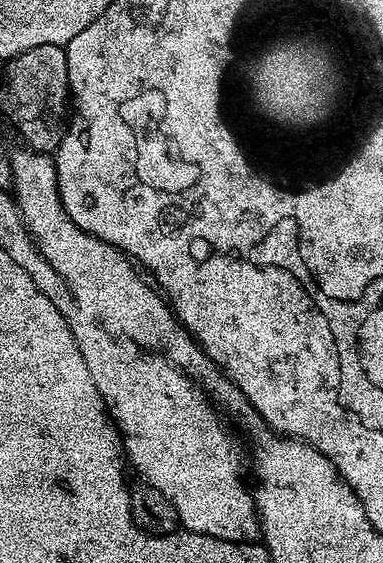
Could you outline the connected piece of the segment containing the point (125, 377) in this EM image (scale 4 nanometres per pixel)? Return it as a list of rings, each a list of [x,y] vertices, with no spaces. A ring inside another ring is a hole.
[[[85,319],[73,325],[76,346],[80,346],[80,358],[84,358],[88,365],[88,374],[92,374],[96,390],[100,390],[106,413],[122,435],[122,450],[129,467],[135,468],[145,483],[160,490],[160,494],[172,502],[179,525],[185,531],[208,534],[233,544],[257,541],[260,525],[254,507],[254,493],[242,485],[242,448],[218,417],[217,410],[210,405],[205,396],[207,393],[165,356],[139,348],[133,340],[123,340],[93,319]]]

